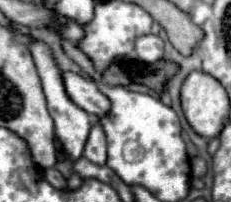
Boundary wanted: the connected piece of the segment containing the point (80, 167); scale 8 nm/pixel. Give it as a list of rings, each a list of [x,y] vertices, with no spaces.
[[[81,157],[79,161],[75,161],[73,169],[75,169],[75,173],[79,173],[83,179],[95,179],[95,177],[97,177],[95,165],[93,165],[91,161],[87,161],[85,157]]]

